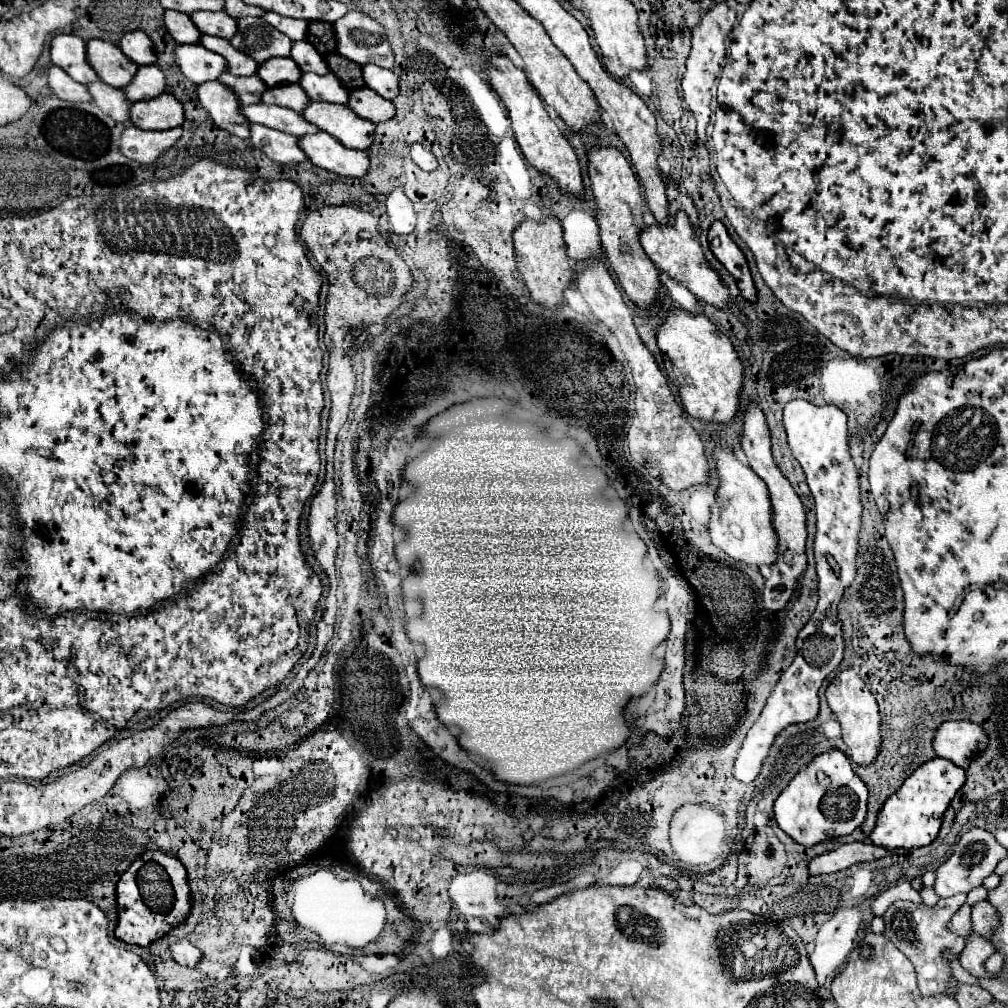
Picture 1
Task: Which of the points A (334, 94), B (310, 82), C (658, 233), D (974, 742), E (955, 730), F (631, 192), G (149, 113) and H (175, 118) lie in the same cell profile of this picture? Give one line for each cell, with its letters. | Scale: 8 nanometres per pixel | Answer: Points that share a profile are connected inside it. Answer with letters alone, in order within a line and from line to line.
A B
C
D E
F
G H

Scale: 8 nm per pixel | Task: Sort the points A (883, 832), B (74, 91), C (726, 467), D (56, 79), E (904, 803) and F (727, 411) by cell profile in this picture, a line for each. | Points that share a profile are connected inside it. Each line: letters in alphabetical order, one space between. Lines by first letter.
A E
B D
C
F

